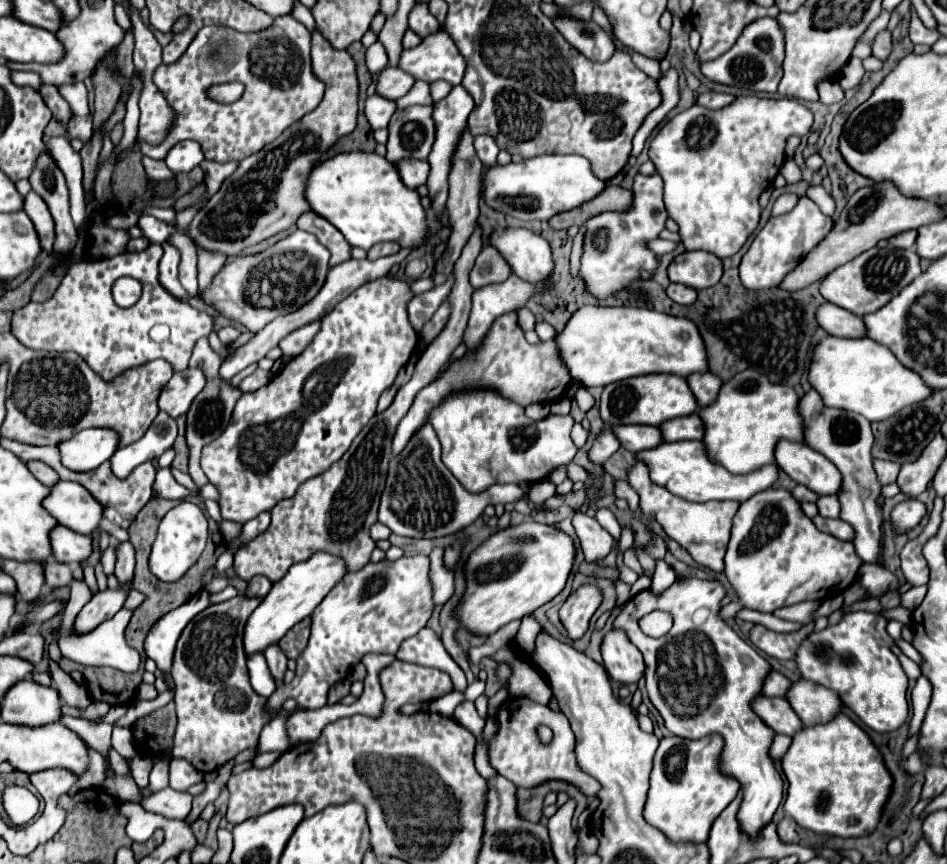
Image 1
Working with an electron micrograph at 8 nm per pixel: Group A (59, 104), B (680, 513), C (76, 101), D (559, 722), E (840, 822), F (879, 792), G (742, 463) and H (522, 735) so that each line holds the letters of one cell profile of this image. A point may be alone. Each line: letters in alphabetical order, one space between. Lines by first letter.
A
B
C
D H
E F
G

